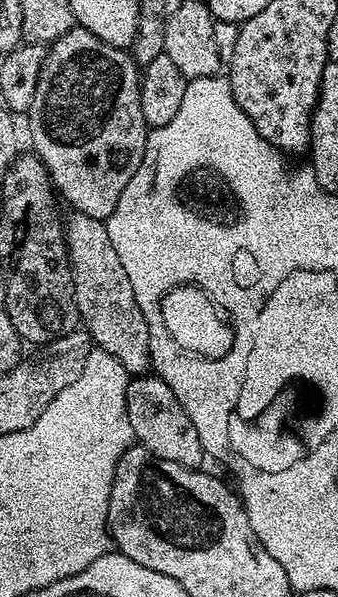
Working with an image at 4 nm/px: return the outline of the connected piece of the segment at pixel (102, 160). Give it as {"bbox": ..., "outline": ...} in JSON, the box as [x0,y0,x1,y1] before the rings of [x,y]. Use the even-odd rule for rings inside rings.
{"bbox":[29,26,149,221],"outline":[[[78,26],[70,28],[61,39],[48,47],[47,57],[41,66],[41,74],[37,82],[37,94],[33,98],[29,113],[29,119],[31,119],[31,144],[35,147],[32,149],[34,155],[38,156],[39,161],[46,166],[47,172],[51,175],[51,182],[56,193],[64,201],[67,199],[72,204],[70,207],[74,211],[89,214],[89,218],[107,221],[113,214],[113,210],[117,210],[117,198],[121,198],[121,190],[125,190],[125,186],[129,186],[129,178],[133,178],[133,174],[137,174],[137,166],[141,166],[141,158],[145,154],[145,142],[147,141],[149,129],[145,118],[141,114],[140,79],[140,69],[124,49],[114,48],[111,44],[101,42],[101,38],[97,38],[89,30]]]}

